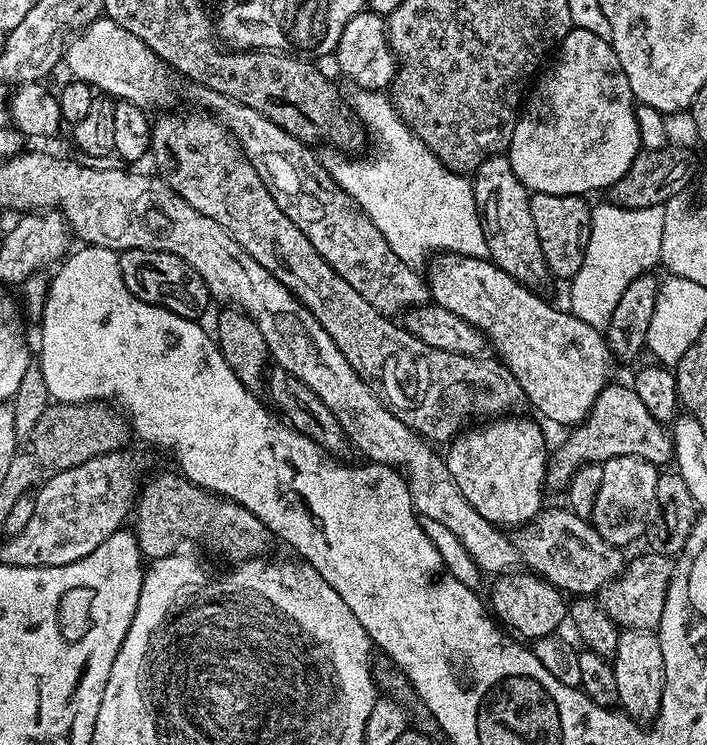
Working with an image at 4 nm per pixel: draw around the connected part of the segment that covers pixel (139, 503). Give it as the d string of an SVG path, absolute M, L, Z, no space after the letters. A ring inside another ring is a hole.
M175 471L156 476L139 489L134 505L134 535L140 551L149 561L173 555L183 540L197 540L212 552L221 552L235 562L255 560L274 544L272 532L250 510L224 497L191 484Z

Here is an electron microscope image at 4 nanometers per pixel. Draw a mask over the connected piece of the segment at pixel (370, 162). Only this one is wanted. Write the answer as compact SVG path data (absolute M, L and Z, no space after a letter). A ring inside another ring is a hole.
M360 90L355 93L357 96L353 98L350 103L351 111L354 113L355 119L361 125L366 126L366 132L372 135L372 144L378 151L373 156L364 156L361 160L343 160L343 155L336 154L332 161L327 161L326 167L328 173L336 179L341 190L352 199L353 202L364 211L365 216L369 216L374 222L374 226L378 228L382 234L382 238L386 238L386 242L390 246L390 250L394 250L394 254L398 254L398 258L402 258L402 262L413 266L420 266L429 259L428 252L431 254L455 254L458 256L478 256L481 258L488 256L488 247L486 246L486 238L484 237L484 222L480 218L480 209L476 207L476 191L472 189L472 180L467 175L454 172L451 168L447 168L441 160L436 157L429 148L412 133L406 125L404 120L396 112L396 108L391 102L391 99L383 91L369 92L367 90Z

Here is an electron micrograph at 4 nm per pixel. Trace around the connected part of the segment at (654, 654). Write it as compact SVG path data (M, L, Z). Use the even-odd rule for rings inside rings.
M623 629L610 664L610 674L618 684L619 707L623 712L637 722L655 720L660 713L664 689L664 663L659 635L646 629Z

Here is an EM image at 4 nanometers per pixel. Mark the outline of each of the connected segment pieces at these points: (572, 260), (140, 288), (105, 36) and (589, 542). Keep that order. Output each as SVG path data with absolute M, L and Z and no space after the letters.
M531 193L530 215L538 229L538 242L542 242L542 254L553 277L561 276L564 282L571 281L586 258L586 246L590 242L592 229L592 208L584 196L563 196L562 194Z
M126 248L119 253L119 257L122 282L126 282L126 290L130 290L134 298L147 304L156 304L187 320L201 319L200 315L208 308L210 293L194 266L174 254L158 250Z
M106 15L90 22L67 41L62 64L68 67L67 75L71 79L86 82L105 97L134 102L134 106L145 110L151 109L151 104L166 103L172 96L172 69L146 46L146 42L122 30L122 26Z
M545 507L531 522L515 529L510 539L518 550L521 561L535 575L549 580L569 597L595 597L612 580L621 576L626 567L625 553L619 547L604 541L585 517L564 508Z

